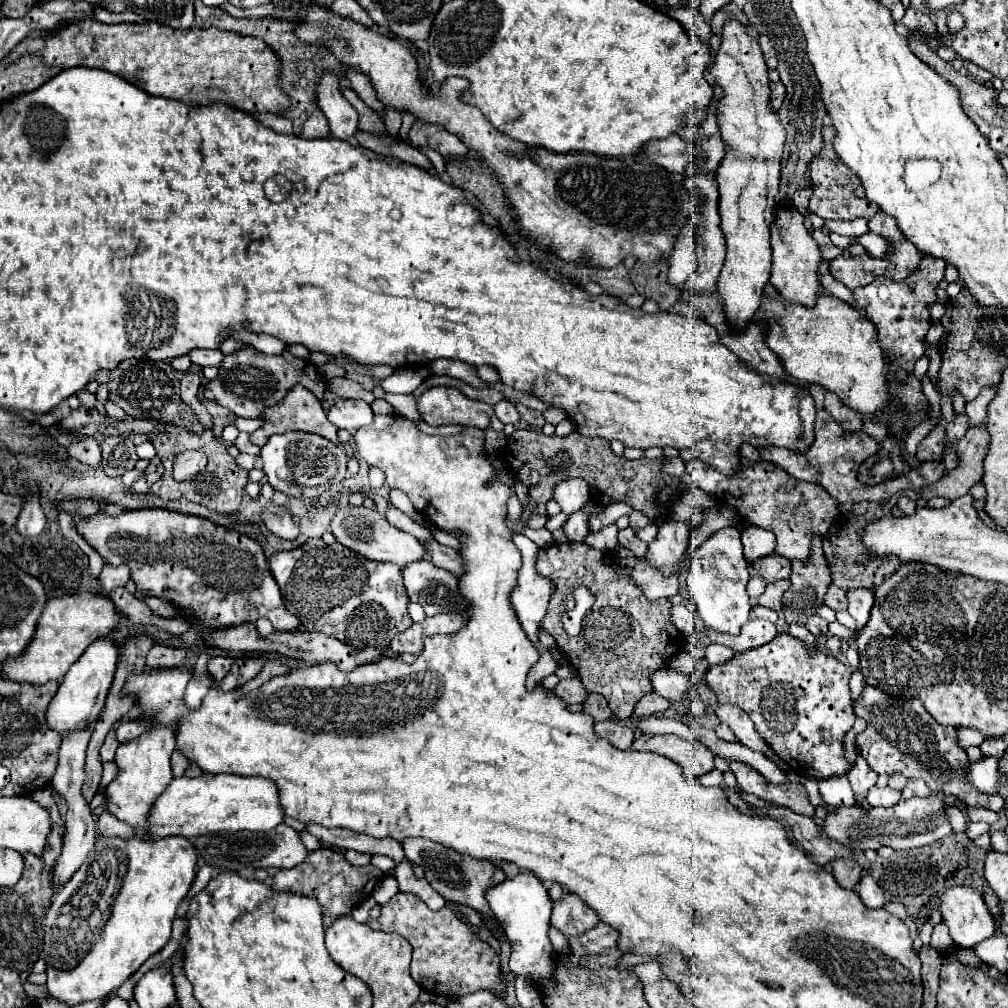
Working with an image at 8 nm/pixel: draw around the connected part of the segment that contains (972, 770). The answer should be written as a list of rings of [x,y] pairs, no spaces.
[[[981,758],[979,762],[971,762],[967,770],[969,782],[983,794],[997,794],[999,776],[1001,776],[1001,772],[997,770],[997,764],[999,762],[995,758]]]

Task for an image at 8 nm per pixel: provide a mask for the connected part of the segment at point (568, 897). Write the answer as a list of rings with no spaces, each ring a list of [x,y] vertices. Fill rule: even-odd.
[[[567,892],[557,902],[553,902],[551,924],[559,928],[567,938],[591,930],[597,922],[599,922],[597,912],[589,908],[577,894]]]

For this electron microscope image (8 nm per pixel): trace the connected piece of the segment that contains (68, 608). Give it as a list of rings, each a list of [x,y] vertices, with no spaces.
[[[83,592],[47,600],[37,620],[37,630],[31,642],[17,658],[7,658],[3,662],[1,678],[27,684],[45,684],[49,680],[61,680],[71,668],[71,664],[77,662],[77,658],[87,650],[87,646],[99,636],[107,636],[119,622],[119,618],[121,616],[113,602],[97,594]]]

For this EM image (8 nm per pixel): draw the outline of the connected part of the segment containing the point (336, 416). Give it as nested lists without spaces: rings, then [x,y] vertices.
[[[337,400],[329,410],[327,418],[333,426],[349,430],[351,434],[373,422],[373,410],[363,400]]]

